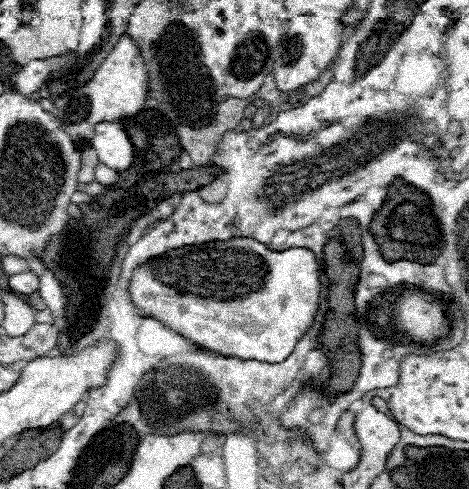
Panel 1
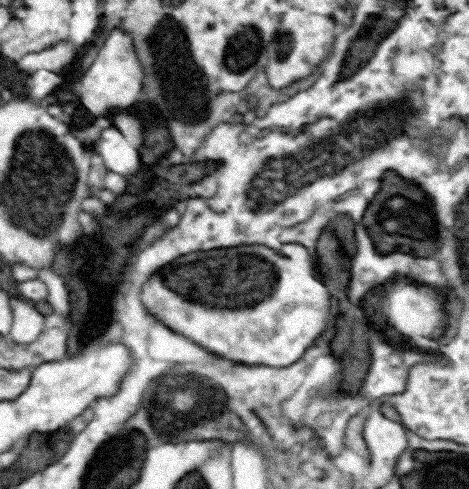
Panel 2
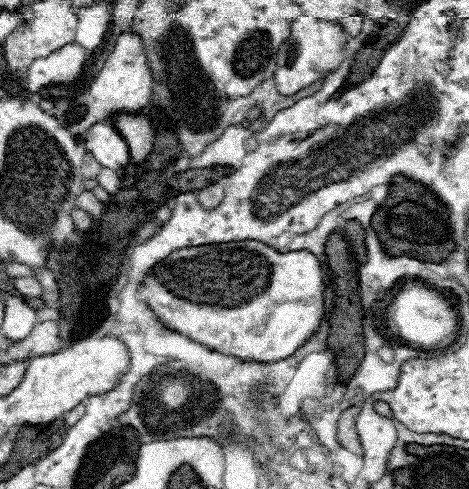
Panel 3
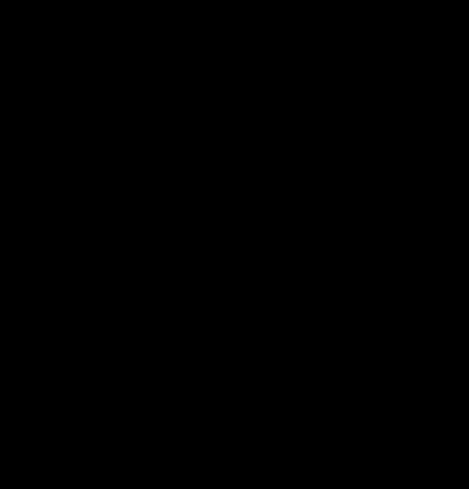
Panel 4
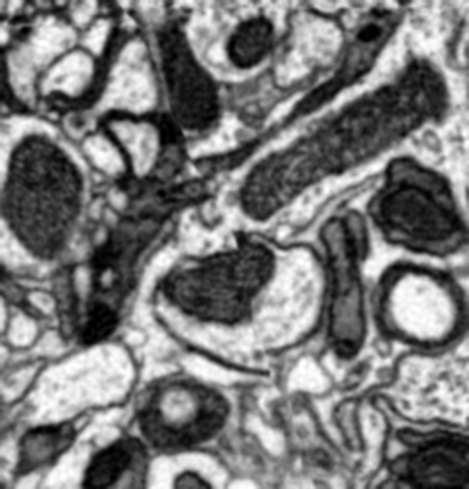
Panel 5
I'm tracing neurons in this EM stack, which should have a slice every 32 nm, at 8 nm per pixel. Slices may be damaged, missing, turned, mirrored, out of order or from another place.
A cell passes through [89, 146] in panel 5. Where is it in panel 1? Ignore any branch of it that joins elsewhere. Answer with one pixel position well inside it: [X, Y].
[115, 148]

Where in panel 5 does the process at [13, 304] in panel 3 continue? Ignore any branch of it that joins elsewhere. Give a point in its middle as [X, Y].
[24, 330]

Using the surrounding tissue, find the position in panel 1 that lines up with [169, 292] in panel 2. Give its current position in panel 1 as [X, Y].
[161, 286]

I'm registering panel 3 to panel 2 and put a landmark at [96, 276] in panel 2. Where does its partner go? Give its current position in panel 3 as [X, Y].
[88, 270]

